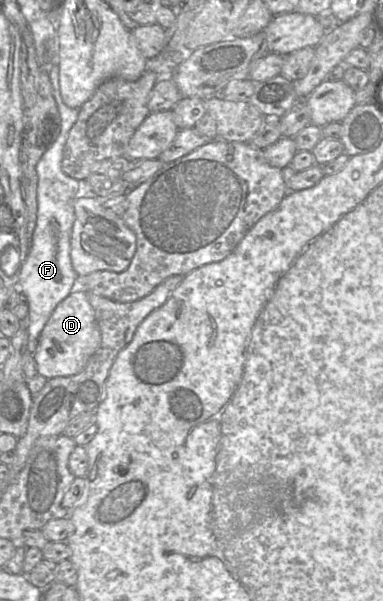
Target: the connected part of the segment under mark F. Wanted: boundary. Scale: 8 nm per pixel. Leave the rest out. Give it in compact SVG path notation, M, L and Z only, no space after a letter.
M59 63L51 64L48 73L61 118L61 130L55 142L46 150L36 166L38 175L37 221L31 248L19 275L22 293L28 299L29 312L23 325L28 332L27 350L32 354L36 351L40 334L54 309L72 292L72 287L78 277L71 263L70 238L75 221L73 201L76 199L80 180L63 172L62 159L69 131L78 118L79 109L68 107L62 100L59 85Z

